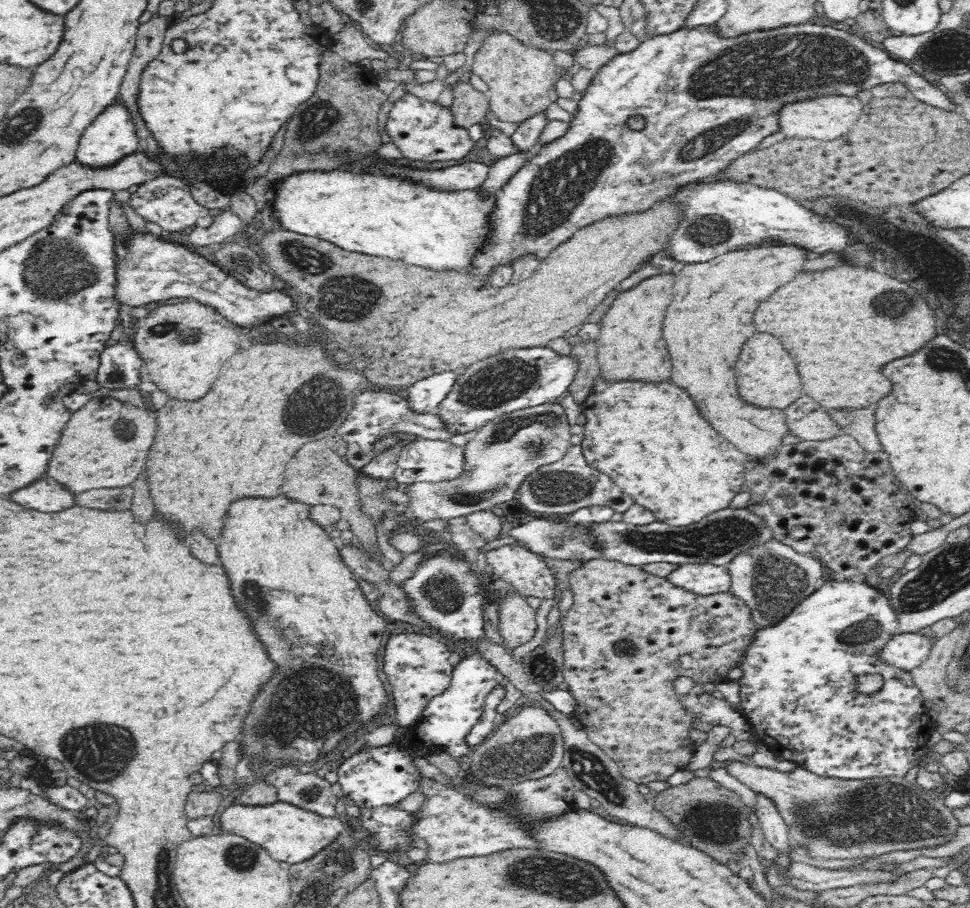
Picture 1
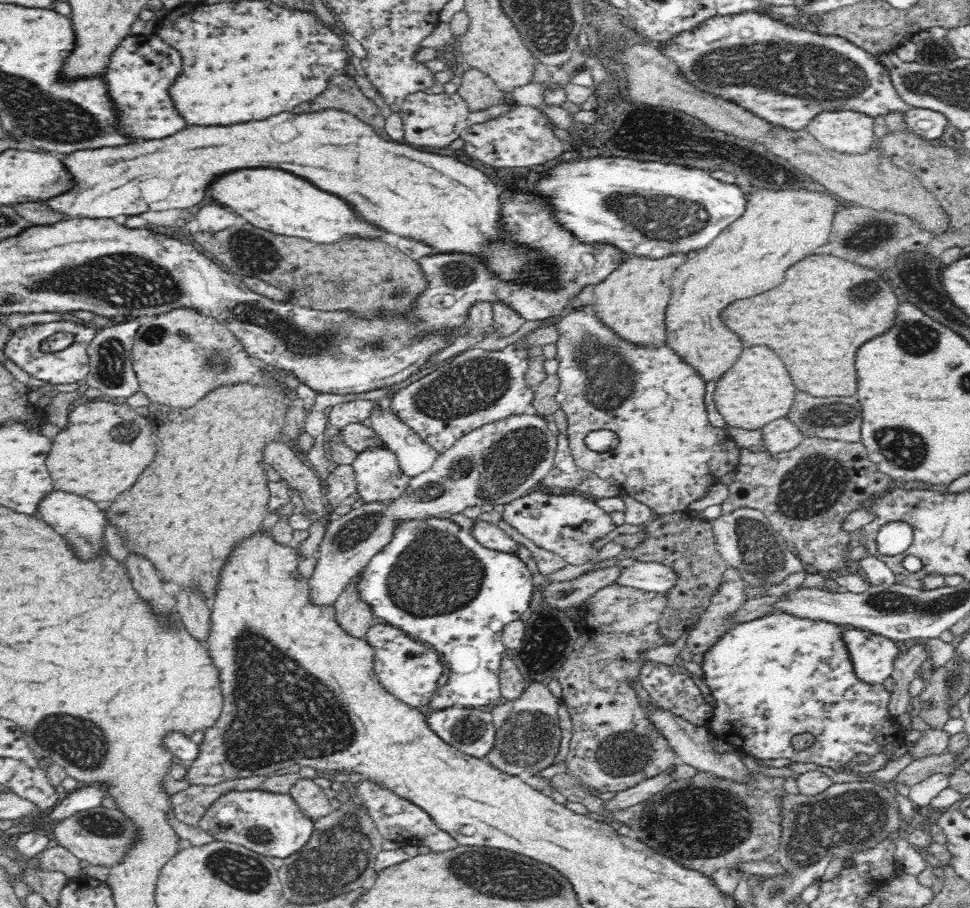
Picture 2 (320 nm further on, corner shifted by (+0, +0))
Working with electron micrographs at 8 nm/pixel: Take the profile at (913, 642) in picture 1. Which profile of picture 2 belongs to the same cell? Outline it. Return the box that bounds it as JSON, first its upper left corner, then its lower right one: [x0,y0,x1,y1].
[842,628,901,684]

